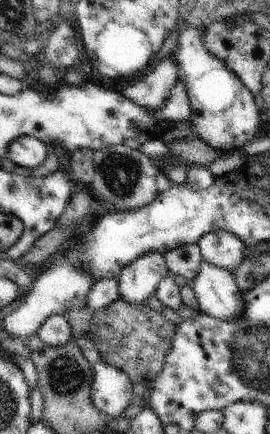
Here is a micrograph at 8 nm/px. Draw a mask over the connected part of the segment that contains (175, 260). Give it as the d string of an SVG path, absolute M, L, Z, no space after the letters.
M198 244L184 245L164 255L167 269L173 276L182 276L189 284L195 281L203 262Z

